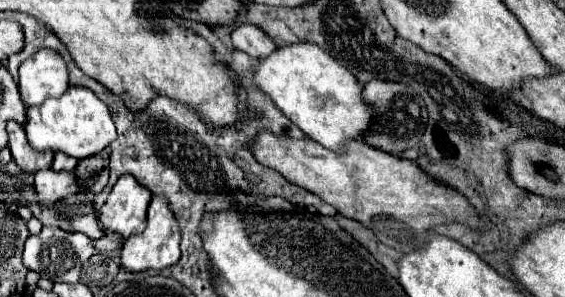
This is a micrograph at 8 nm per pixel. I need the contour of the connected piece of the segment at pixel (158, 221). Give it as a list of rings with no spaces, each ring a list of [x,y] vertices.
[[[154,195],[148,207],[148,227],[140,235],[130,235],[120,251],[122,267],[128,271],[144,271],[144,269],[164,269],[174,265],[180,259],[180,227],[174,213],[168,207],[166,197]]]

